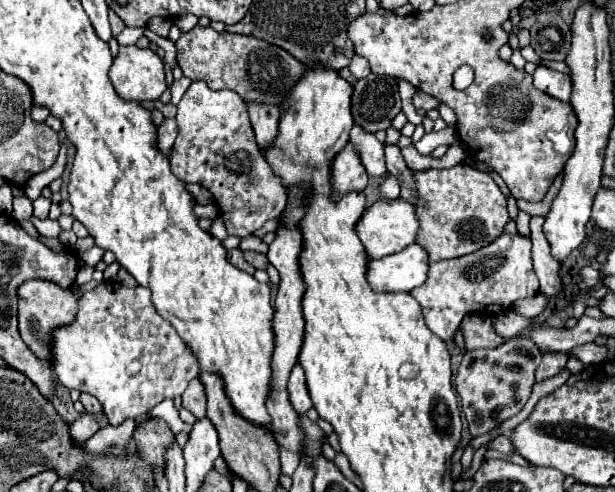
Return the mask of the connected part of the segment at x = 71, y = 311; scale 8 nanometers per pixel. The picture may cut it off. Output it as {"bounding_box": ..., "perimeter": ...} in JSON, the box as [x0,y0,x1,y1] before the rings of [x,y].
{"bounding_box":[19,279,77,365],"perimeter":[[[31,279],[25,281],[19,289],[19,333],[25,345],[29,345],[31,353],[39,359],[47,359],[49,365],[51,361],[51,333],[57,327],[69,325],[75,321],[77,313],[77,297],[73,295],[71,289],[63,289],[51,281],[41,281],[41,279]]]}

